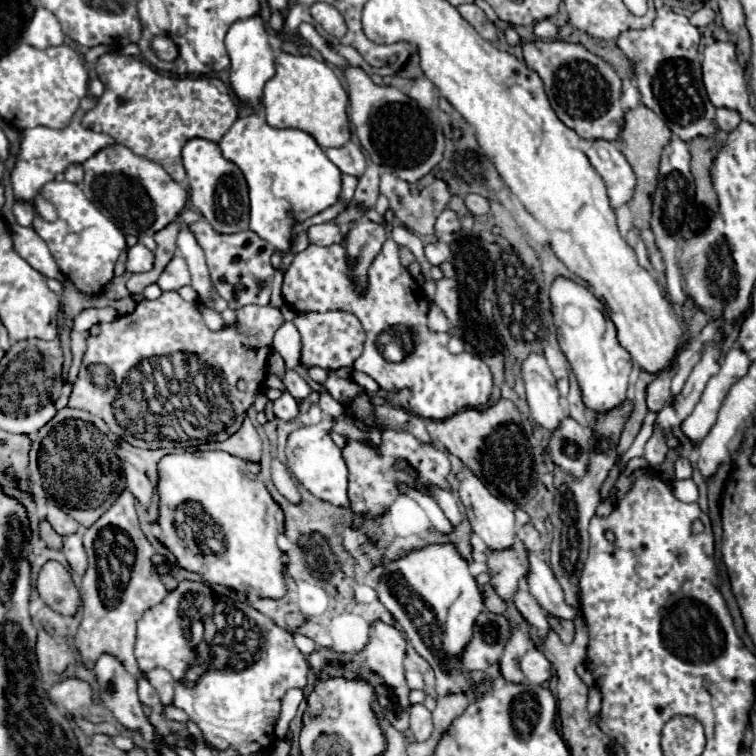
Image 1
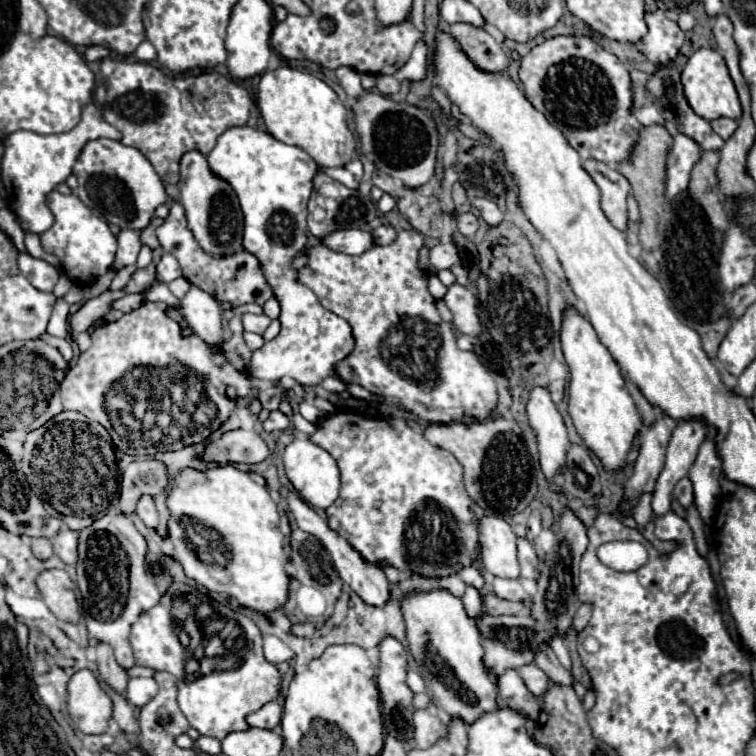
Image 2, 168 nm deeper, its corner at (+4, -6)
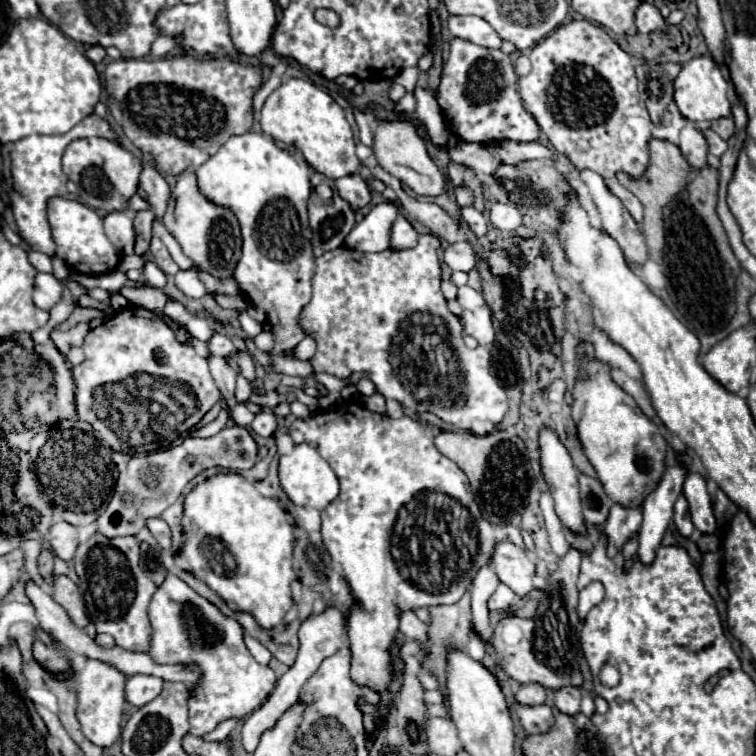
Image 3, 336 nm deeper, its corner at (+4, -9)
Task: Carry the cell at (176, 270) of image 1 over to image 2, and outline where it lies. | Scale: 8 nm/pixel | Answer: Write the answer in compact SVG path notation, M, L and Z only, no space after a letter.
M164 254L160 264L158 264L158 278L164 284L170 284L172 280L176 280L178 276L182 276L182 270L178 266L178 260L172 254Z

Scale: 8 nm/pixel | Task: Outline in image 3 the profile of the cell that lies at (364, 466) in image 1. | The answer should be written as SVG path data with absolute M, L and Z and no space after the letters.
M366 409L318 411L290 425L294 443L308 443L314 447L330 463L340 481L340 495L322 511L320 533L324 547L330 549L330 557L340 563L354 595L354 605L346 621L352 651L352 681L376 691L380 697L376 705L358 699L358 707L364 715L366 739L382 729L386 717L394 709L396 695L390 691L390 683L396 679L396 669L390 659L390 647L396 639L400 613L460 601L478 569L492 561L494 545L502 541L514 543L514 535L520 535L520 529L512 525L498 527L480 517L468 477L454 461L440 455L434 447L434 437L440 432L439 428L412 417L392 419Z

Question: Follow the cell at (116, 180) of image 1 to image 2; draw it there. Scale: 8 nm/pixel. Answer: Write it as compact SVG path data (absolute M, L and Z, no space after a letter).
M98 138L84 146L78 162L74 164L78 188L74 194L98 216L102 216L114 228L130 228L142 232L154 218L154 210L168 202L164 182L150 166L148 158L130 146L116 140Z

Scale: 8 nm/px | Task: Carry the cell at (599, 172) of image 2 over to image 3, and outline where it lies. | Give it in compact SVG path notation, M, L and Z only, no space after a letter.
M584 169L584 171L580 171L580 179L586 183L594 203L600 209L600 215L604 221L604 231L620 245L620 249L630 265L642 265L648 259L648 247L646 247L642 233L638 231L632 215L624 209L620 199L616 199L606 189L606 183L598 173Z

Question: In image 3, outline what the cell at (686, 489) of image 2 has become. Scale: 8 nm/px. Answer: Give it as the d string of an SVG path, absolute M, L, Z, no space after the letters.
M682 495L674 505L674 525L682 537L690 537L694 531L694 525L690 521L690 513L686 509L686 499Z

